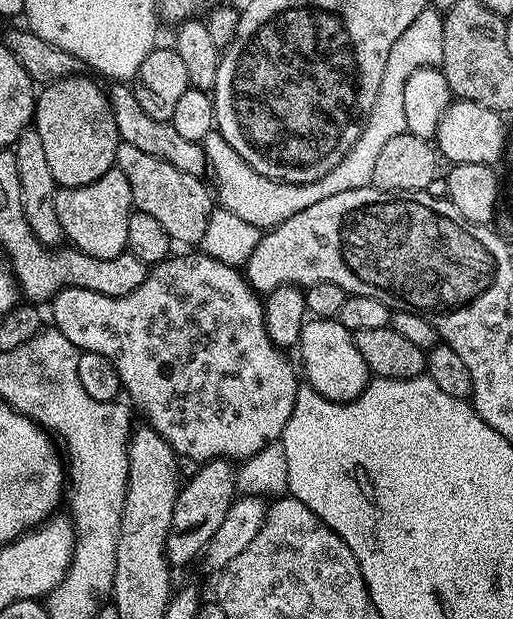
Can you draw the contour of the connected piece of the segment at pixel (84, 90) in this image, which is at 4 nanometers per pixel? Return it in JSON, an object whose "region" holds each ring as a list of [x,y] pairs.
{"region":[[[82,77],[52,82],[37,95],[34,104],[32,126],[44,144],[48,168],[52,168],[52,176],[59,187],[92,184],[92,180],[100,180],[104,172],[116,166],[114,157],[120,139],[107,91],[98,87],[93,77]]]}

